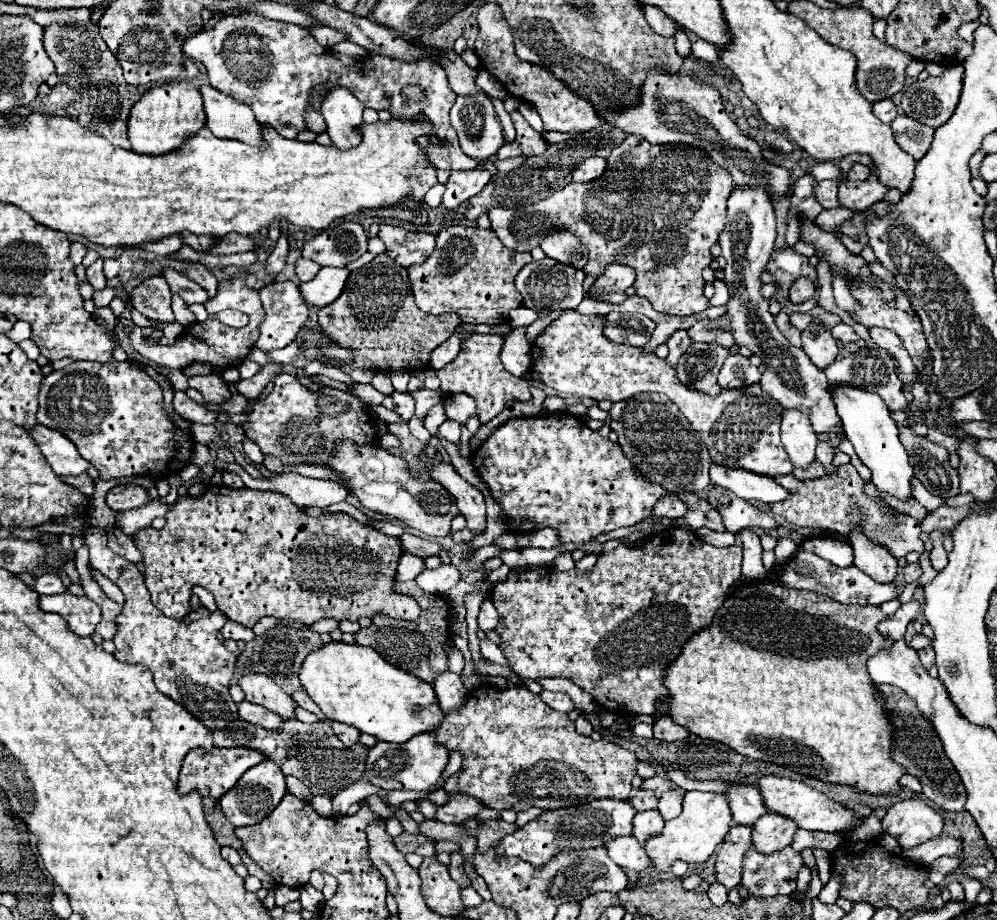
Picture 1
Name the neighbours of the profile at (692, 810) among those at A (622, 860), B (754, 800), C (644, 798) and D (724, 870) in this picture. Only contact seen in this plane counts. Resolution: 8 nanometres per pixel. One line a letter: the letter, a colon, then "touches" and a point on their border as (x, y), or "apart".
A: touches (650, 858)
B: touches (729, 806)
C: apart
D: touches (727, 834)

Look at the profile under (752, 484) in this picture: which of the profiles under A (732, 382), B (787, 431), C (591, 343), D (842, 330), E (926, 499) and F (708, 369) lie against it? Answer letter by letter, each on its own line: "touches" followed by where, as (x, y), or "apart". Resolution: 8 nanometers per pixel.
A: apart
B: apart
C: touches (743, 469)
D: apart
E: apart
F: apart

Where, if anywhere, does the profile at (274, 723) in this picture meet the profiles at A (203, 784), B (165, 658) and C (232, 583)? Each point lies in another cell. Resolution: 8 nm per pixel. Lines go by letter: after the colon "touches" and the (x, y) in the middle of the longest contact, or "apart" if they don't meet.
A: apart
B: touches (238, 711)
C: apart

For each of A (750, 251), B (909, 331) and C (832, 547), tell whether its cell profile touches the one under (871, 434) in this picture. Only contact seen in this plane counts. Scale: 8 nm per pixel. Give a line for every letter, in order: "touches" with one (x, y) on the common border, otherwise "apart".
A: touches (836, 409)
B: apart
C: apart

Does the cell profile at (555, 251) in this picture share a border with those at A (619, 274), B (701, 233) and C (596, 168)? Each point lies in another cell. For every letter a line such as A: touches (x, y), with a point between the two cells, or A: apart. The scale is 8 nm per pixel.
A: apart
B: touches (572, 234)
C: apart

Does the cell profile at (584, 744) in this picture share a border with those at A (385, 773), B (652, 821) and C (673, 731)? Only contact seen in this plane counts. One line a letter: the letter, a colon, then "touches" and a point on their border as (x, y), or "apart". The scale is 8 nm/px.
A: touches (441, 742)
B: apart
C: apart

